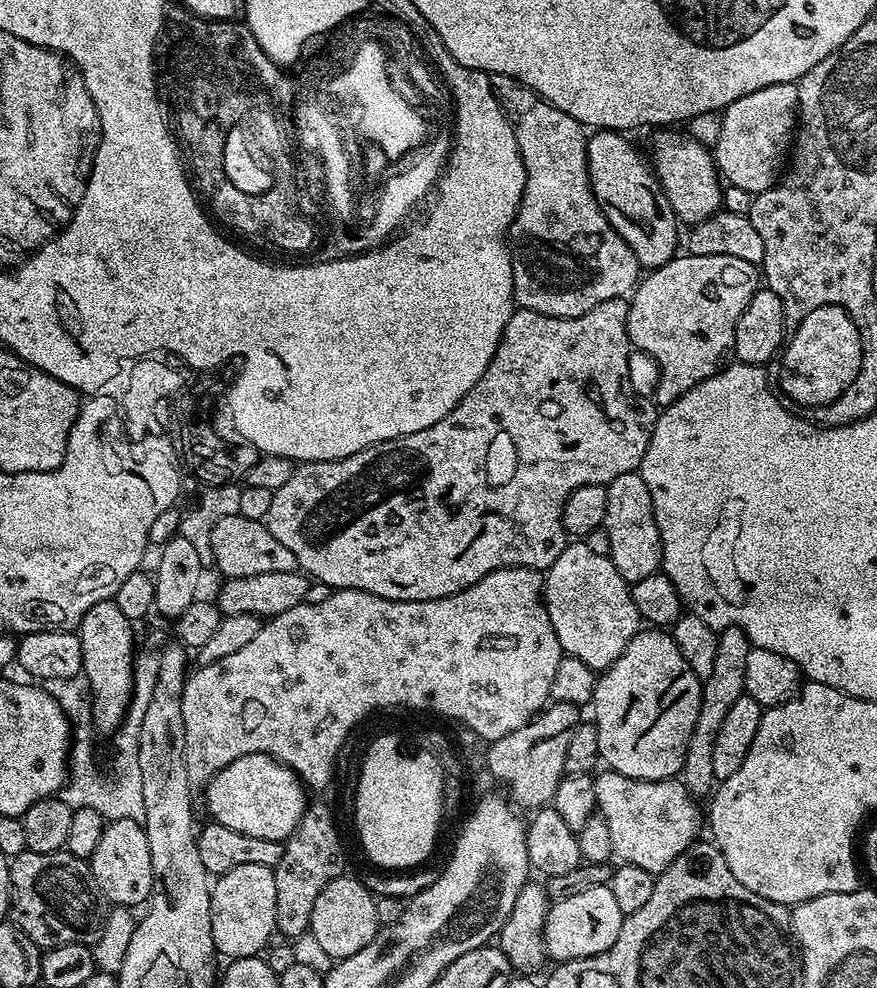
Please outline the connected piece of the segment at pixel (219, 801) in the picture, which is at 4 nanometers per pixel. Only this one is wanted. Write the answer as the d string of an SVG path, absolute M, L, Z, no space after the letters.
M246 754L230 762L221 772L217 772L213 780L208 781L204 794L208 812L212 815L209 817L215 823L230 826L230 830L238 830L238 834L254 834L254 838L270 838L281 842L287 840L289 834L298 826L306 807L306 789L296 771L266 754Z

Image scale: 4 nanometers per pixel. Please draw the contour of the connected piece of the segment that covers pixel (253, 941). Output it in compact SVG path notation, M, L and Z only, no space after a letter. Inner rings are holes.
M234 866L234 870L224 876L215 877L210 898L210 930L214 934L217 953L228 960L260 956L269 947L273 939L271 936L276 932L274 901L274 871L266 866Z

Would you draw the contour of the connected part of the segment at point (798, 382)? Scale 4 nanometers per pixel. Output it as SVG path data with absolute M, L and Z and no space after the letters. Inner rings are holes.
M837 304L820 306L804 316L798 327L793 329L787 344L782 350L778 362L778 365L780 364L778 382L781 388L779 388L779 391L782 394L784 392L789 397L786 398L793 405L796 403L804 406L806 410L828 405L830 402L837 400L853 384L853 380L857 377L858 370L861 368L861 360L861 334L849 317L848 312Z

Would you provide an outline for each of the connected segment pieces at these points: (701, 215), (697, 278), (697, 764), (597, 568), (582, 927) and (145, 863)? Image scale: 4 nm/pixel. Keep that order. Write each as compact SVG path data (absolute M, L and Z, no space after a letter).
M660 130L652 140L650 163L677 221L691 226L710 218L722 208L722 177L716 171L713 153L699 140L680 130Z
M687 254L677 255L675 260L666 262L661 268L651 269L637 283L628 300L628 342L635 351L637 348L645 352L660 367L660 381L654 395L657 405L672 404L679 396L698 386L698 382L710 378L729 363L738 318L742 318L742 310L746 310L761 284L762 276L757 265L742 262L742 258Z
M721 628L716 637L714 650L714 670L710 678L702 681L700 705L698 706L698 722L694 722L694 730L690 734L690 742L686 746L686 758L682 769L682 783L688 787L693 797L707 797L717 783L714 774L714 738L722 727L722 721L738 698L745 695L746 654L750 645L741 628Z
M582 542L565 543L558 562L547 568L542 602L550 614L550 626L558 634L561 653L586 662L597 674L618 659L642 628L628 581L618 574L611 558L594 554Z
M607 884L591 886L582 894L571 895L555 901L548 909L544 923L544 950L549 961L577 960L602 954L614 946L618 930L622 930L625 916L618 910L618 902Z
M116 818L105 823L102 838L98 838L98 846L94 846L94 854L90 857L94 882L98 882L98 890L102 890L109 905L121 904L124 908L132 908L135 904L143 905L151 897L154 882L154 866L150 866L150 842L146 842L146 830L143 823L136 818Z

